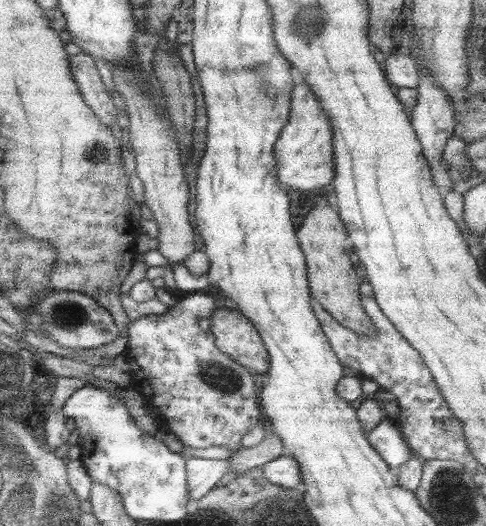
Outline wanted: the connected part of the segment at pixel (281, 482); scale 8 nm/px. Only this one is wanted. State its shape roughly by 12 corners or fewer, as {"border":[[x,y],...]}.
{"border":[[286,448],[264,464],[264,479],[282,488],[302,485],[300,465]]}

